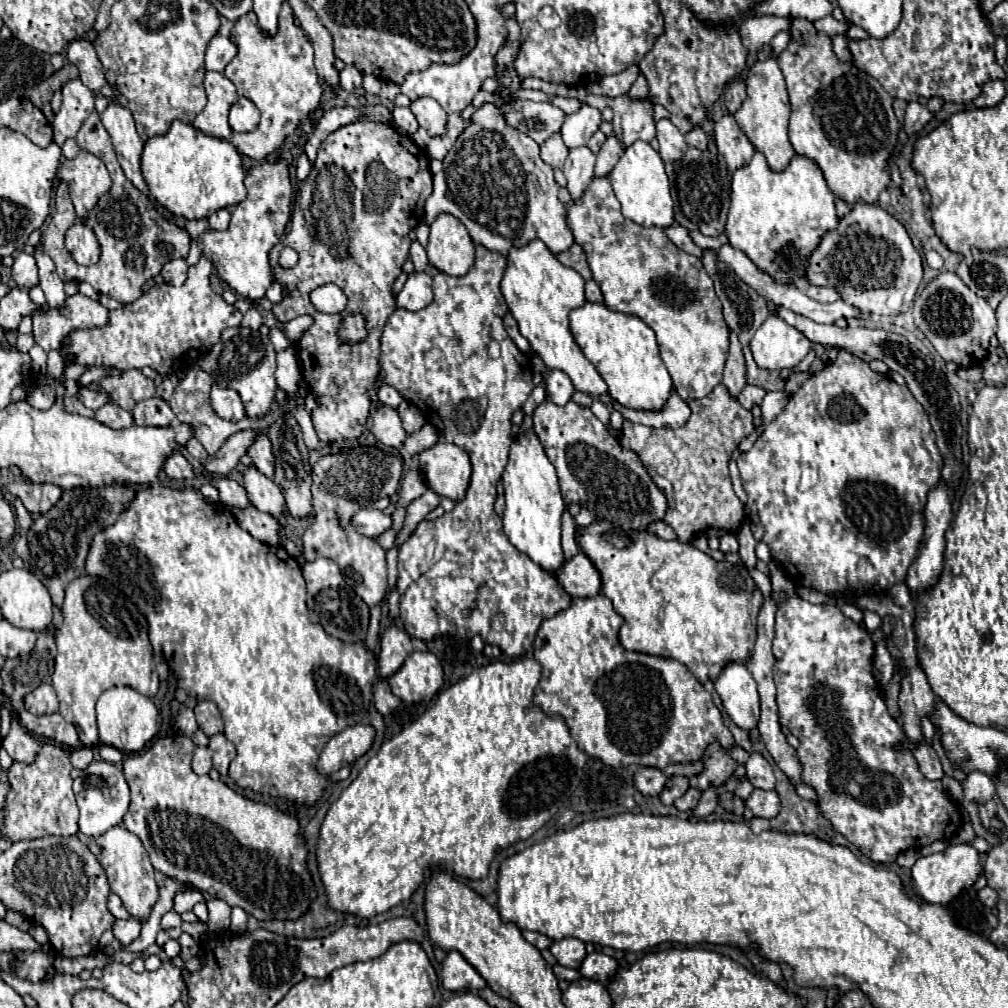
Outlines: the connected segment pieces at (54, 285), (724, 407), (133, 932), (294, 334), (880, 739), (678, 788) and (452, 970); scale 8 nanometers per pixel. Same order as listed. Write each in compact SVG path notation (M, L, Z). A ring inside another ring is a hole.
M41 246L35 248L35 260L39 266L39 286L45 292L47 306L49 308L63 308L67 294L63 290L63 282L59 280L57 272L55 272L55 264L51 262L51 258L47 254L43 254Z
M723 384L711 394L691 400L689 406L693 414L683 428L657 430L625 420L619 436L621 446L639 454L655 484L665 492L669 510L663 522L677 532L679 542L689 542L695 534L709 528L721 528L727 532L739 530L745 518L745 508L733 492L729 460L739 442L755 432L751 412L731 398Z
M117 920L113 924L113 934L123 946L131 944L131 940L135 940L139 936L139 930L141 930L139 920Z
M308 315L299 316L284 325L284 333L291 344L296 343L303 333L313 324Z
M795 594L795 596L789 596L787 600L783 600L783 602L777 604L773 654L775 654L775 684L777 684L779 718L781 718L781 724L787 726L791 730L791 734L797 736L799 742L801 742L801 746L797 748L797 756L799 756L799 762L803 766L801 780L817 792L817 806L819 806L821 814L833 824L833 828L839 834L843 834L853 846L857 846L869 860L873 860L877 864L891 864L907 848L923 848L923 846L933 844L935 840L943 840L945 836L951 838L961 828L963 820L961 820L959 806L955 806L955 802L947 796L941 780L927 780L923 776L923 772L919 770L917 760L913 758L913 752L909 748L895 750L895 746L899 746L905 740L905 732L903 732L903 726L895 718L889 716L887 706L885 706L885 702L881 698L881 692L877 688L879 684L877 684L877 680L873 676L873 654L875 654L875 646L873 646L873 640L871 640L871 636L867 634L865 628L861 628L853 620L845 618L843 612L835 604L811 604L811 602L799 598Z
M671 776L667 786L663 788L663 792L659 794L659 800L665 806L671 806L679 796L683 796L683 792L687 792L687 788L689 788L689 778L685 778L685 776Z
M451 950L443 960L443 988L447 990L471 990L477 992L487 986L487 982L479 976L479 972L457 952Z

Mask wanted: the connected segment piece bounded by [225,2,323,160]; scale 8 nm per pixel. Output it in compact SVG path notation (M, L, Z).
M283 2L279 14L279 30L275 36L265 36L257 24L255 12L249 12L239 22L235 22L231 40L237 44L239 54L225 68L225 76L237 86L239 96L249 98L261 112L257 130L247 134L235 132L231 144L241 154L263 160L273 150L277 150L283 140L297 130L301 120L309 118L309 114L317 108L323 94L323 82L319 80L313 66L313 46L303 30L295 26L293 10L287 2Z

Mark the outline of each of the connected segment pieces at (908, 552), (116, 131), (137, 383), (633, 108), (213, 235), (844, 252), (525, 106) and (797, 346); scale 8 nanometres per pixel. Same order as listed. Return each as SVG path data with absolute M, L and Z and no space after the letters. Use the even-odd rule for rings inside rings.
M839 350L839 356L835 362L827 364L821 372L813 374L791 396L785 410L763 430L763 434L757 438L753 448L743 454L743 460L737 460L743 490L747 492L749 504L757 508L761 524L765 526L763 542L769 544L773 560L785 568L785 572L795 584L803 588L813 588L817 592L839 592L843 596L863 596L863 594L873 594L879 590L887 592L891 586L905 580L907 568L913 564L913 560L919 554L919 544L923 540L923 530L925 530L923 508L925 508L929 490L935 488L941 480L941 464L943 460L935 446L935 432L929 424L929 416L927 412L923 412L923 406L911 396L909 388L899 386L885 374L873 372L867 362L843 350Z
M111 102L111 104L101 112L101 124L105 126L105 130L107 130L109 136L111 136L113 148L115 148L115 152L117 152L117 160L119 160L119 164L121 164L121 168L123 168L127 180L131 180L135 188L139 188L143 194L147 194L147 196L151 198L151 194L149 194L149 190L147 190L147 184L145 184L145 180L143 180L143 174L141 174L141 164L139 164L139 162L141 162L141 152L143 152L143 140L139 138L139 134L137 134L137 130L135 130L135 122L133 122L131 112L129 112L127 108L123 108L121 104L113 104L113 102Z
M127 370L121 376L107 376L97 380L101 390L111 396L111 402L119 404L125 410L133 410L143 398L155 396L155 384L141 370Z
M547 84L549 96L569 96L579 98L599 110L603 106L611 106L613 110L613 134L623 144L623 148L631 146L637 140L651 142L655 138L655 120L651 116L651 102L645 100L629 100L627 96L617 98L603 98L603 96L591 96L583 88L571 88L565 84Z
M285 160L261 162L253 166L245 176L247 198L233 208L231 224L227 230L209 232L207 220L191 220L185 222L185 230L191 238L199 238L203 256L207 256L217 268L219 278L231 286L237 294L249 298L251 302L259 302L267 288L273 284L273 268L269 264L271 248L281 240L285 226L291 218L291 198L293 186L289 180L289 166Z
M855 204L851 212L841 218L839 226L831 232L827 232L819 244L819 248L811 254L809 258L809 268L807 268L807 280L815 286L831 286L837 288L841 298L871 314L881 314L881 316L897 316L901 312L907 312L913 306L917 288L923 278L923 266L921 266L921 256L911 244L911 238L907 230L903 228L901 222L897 222L891 214L887 214L881 206L875 204Z
M517 100L505 108L507 124L527 132L537 144L543 144L551 134L559 132L565 120L565 112L551 102Z
M769 316L751 340L751 352L759 368L795 368L811 350L811 342L779 316Z

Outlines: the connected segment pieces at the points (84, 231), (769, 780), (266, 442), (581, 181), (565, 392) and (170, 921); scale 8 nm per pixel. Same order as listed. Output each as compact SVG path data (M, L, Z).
M71 226L65 234L65 246L75 258L77 264L95 264L99 260L99 244L91 228L87 226Z
M753 752L745 764L747 768L747 780L761 790L773 790L775 788L775 776L771 764L765 760L763 754Z
M261 434L255 438L255 442L249 448L249 456L253 458L253 464L257 466L257 470L261 474L265 474L267 478L273 478L275 472L275 458L273 458L273 450L271 450L271 440L267 438L267 434Z
M581 146L569 150L567 162L563 166L563 174L567 178L567 190L573 200L579 200L587 186L593 180L593 166L595 166L595 154Z
M551 370L547 380L545 380L545 392L547 392L547 400L551 400L557 406L563 406L571 400L575 388L565 372Z
M167 912L163 918L161 918L161 928L163 930L169 930L169 928L179 928L183 924L183 920L181 920L181 916L177 914L177 912Z

